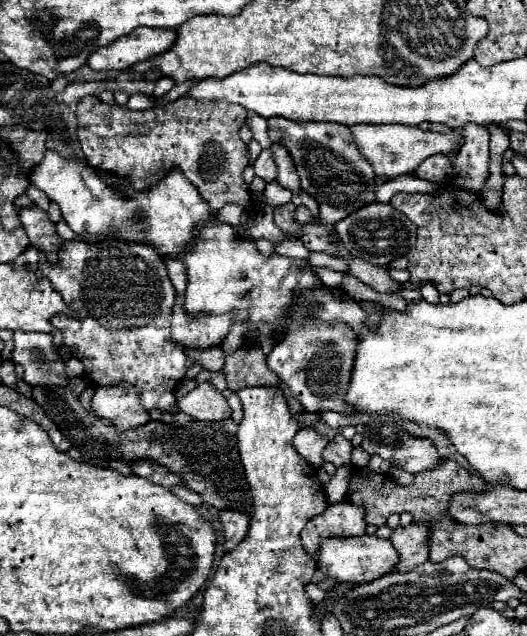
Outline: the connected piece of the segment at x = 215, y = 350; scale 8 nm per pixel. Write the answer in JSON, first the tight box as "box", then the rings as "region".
{"box":[197,347,225,371],"region":[[[211,347],[211,349],[200,350],[197,353],[197,363],[205,371],[221,371],[223,361],[225,361],[225,353],[219,347]]]}

